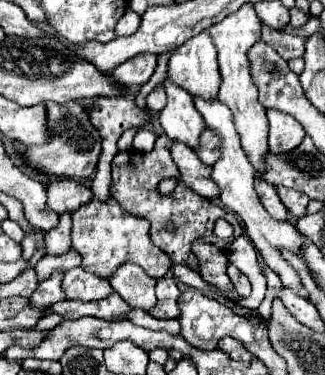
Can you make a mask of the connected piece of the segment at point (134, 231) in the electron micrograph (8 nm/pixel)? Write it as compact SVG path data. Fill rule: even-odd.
M112 197L102 203L94 199L82 205L72 213L72 223L72 247L82 255L82 269L88 269L98 277L108 279L110 273L126 261L142 265L142 269L154 279L164 277L172 267L170 257L150 241L150 221L122 209Z

